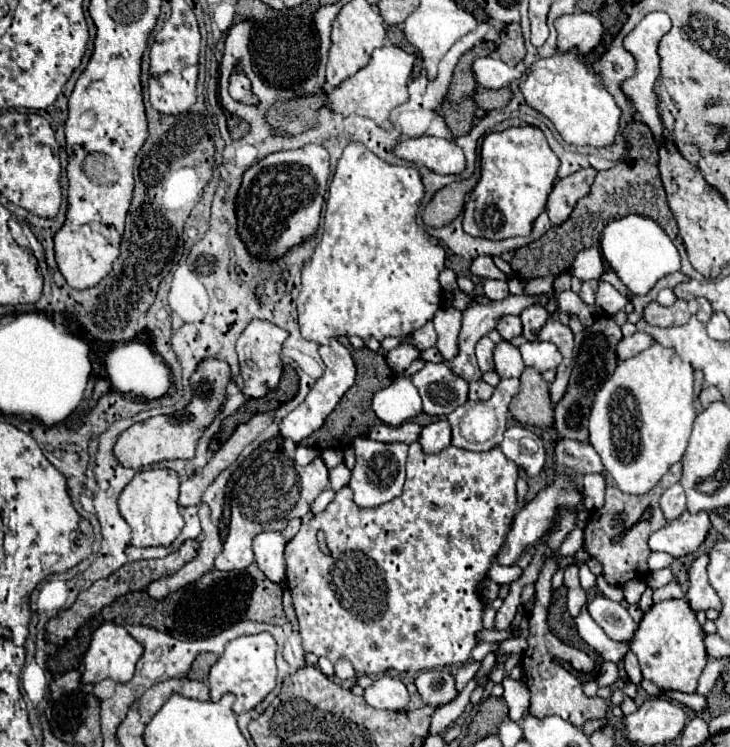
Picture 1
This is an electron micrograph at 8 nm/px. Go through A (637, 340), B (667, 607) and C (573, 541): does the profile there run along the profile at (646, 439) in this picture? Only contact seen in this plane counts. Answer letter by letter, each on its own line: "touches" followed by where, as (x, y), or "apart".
A: touches (637, 353)
B: apart
C: apart

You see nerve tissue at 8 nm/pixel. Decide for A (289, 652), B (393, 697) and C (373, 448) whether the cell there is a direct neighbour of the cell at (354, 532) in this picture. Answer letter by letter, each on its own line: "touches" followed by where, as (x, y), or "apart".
A: touches (301, 642)
B: touches (382, 673)
C: touches (387, 501)

